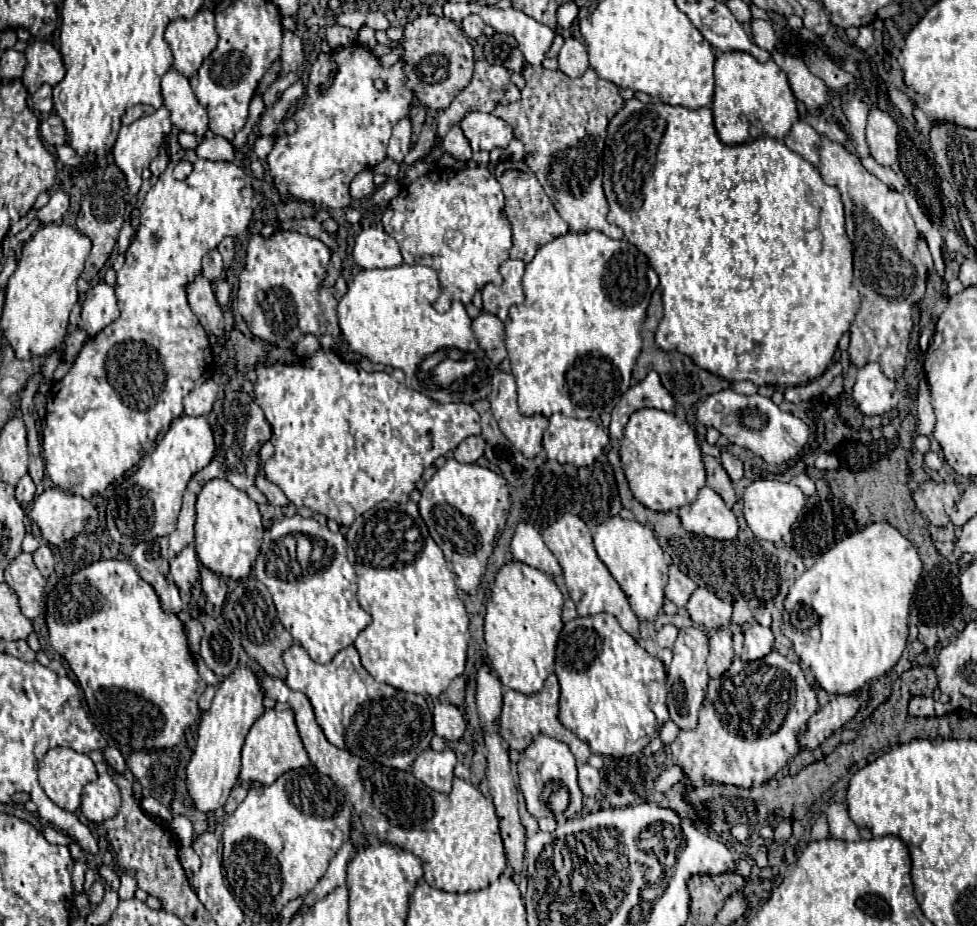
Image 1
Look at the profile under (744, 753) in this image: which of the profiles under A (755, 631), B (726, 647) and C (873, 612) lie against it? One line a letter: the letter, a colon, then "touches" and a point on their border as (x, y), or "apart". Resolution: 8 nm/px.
A: touches (758, 658)
B: touches (724, 672)
C: touches (802, 664)

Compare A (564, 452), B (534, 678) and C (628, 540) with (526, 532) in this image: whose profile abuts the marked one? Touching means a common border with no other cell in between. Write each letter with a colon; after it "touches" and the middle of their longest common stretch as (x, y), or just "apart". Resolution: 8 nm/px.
A: apart
B: touches (531, 566)
C: apart

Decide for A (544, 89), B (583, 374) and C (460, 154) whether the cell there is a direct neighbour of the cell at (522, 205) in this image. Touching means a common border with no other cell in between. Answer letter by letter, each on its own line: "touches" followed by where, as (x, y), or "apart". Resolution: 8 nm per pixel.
A: touches (546, 194)
B: touches (546, 243)
C: apart

